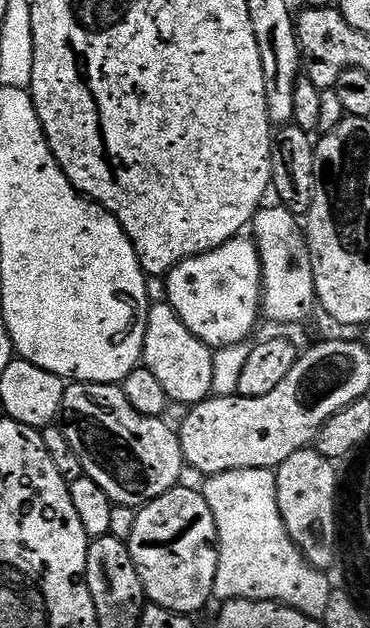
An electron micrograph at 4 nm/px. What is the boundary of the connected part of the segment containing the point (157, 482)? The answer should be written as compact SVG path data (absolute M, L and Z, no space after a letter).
M69 383L64 389L60 410L64 420L64 436L84 467L81 468L83 475L98 482L113 505L143 506L181 483L180 475L186 472L186 465L177 429L173 425L171 428L160 416L147 416L139 412L126 398L123 387L115 384Z

